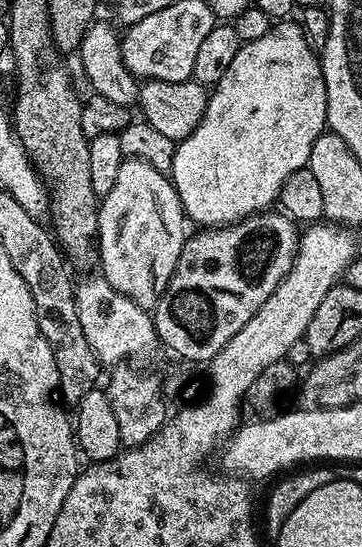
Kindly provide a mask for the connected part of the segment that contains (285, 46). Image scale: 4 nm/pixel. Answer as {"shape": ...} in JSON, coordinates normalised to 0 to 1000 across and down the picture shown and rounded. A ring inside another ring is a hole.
{"shape":[[[790,33],[757,42],[746,49],[743,59],[727,62],[727,69],[674,75],[663,91],[649,99],[638,121],[627,121],[627,135],[616,135],[616,143],[605,143],[605,150],[586,155],[583,166],[577,168],[572,201],[561,208],[550,230],[539,230],[539,238],[528,238],[528,245],[517,245],[517,252],[497,256],[481,274],[472,327],[489,349],[489,360],[500,364],[500,375],[506,377],[514,397],[530,408],[536,402],[544,413],[555,417],[608,417],[627,410],[652,410],[674,395],[702,395],[710,388],[751,382],[768,371],[771,353],[804,325],[804,318],[815,318],[829,307],[851,302],[859,267],[870,267],[870,252],[881,252],[890,241],[901,239],[901,216],[903,165],[898,163],[898,144],[887,133],[887,113],[878,97],[848,77],[829,42]]]}

